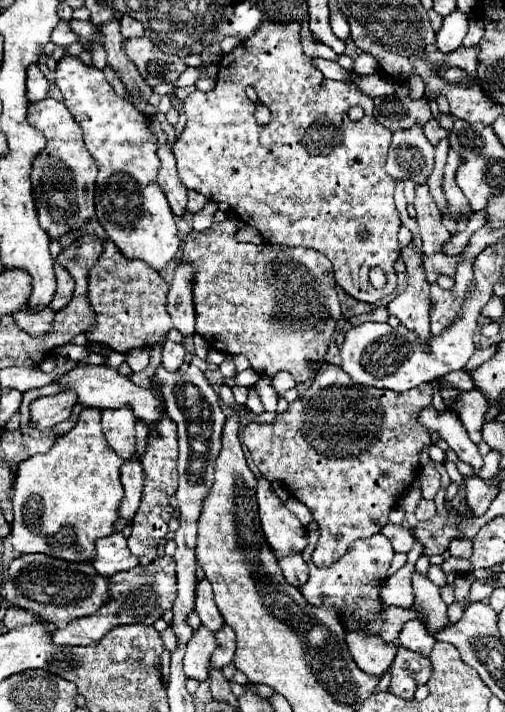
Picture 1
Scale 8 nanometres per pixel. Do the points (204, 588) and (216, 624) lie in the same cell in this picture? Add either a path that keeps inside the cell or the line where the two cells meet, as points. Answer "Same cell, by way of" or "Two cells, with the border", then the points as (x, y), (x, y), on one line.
Same cell, by way of (216, 615)

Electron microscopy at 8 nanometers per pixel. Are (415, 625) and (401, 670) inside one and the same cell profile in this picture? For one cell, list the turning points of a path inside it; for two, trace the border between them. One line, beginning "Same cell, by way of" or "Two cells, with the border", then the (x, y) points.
Two cells, with the border (396, 644), (401, 644), (404, 648), (410, 649), (411, 651), (416, 651), (417, 653), (420, 653), (420, 656), (429, 658)

